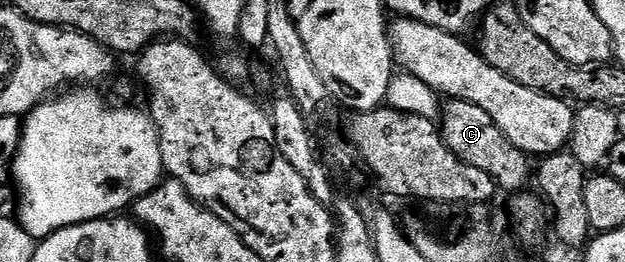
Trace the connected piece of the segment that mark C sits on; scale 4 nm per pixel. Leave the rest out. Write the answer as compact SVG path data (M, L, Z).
M447 100L440 111L440 132L445 145L458 159L488 172L501 190L515 193L527 188L528 177L532 175L529 156L516 148L480 107L467 101Z

